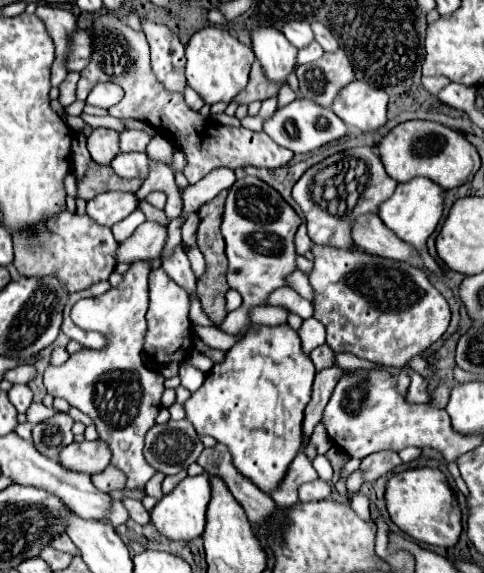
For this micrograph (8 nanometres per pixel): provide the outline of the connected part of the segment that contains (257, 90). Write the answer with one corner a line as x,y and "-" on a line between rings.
256,60
256,62
252,64
252,72
250,72
250,82
248,82
248,86
236,96
234,102
236,102
236,104
250,104
250,102
254,102
254,100
266,100
266,98
270,98
270,96
276,96
278,90
280,90
280,86
274,84
274,82
270,82
270,80
266,80
264,70
262,70
260,62

